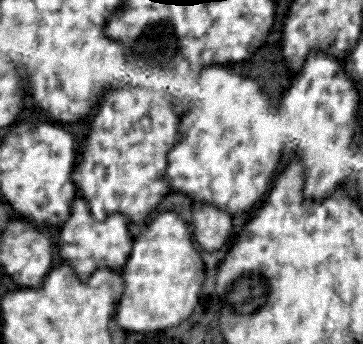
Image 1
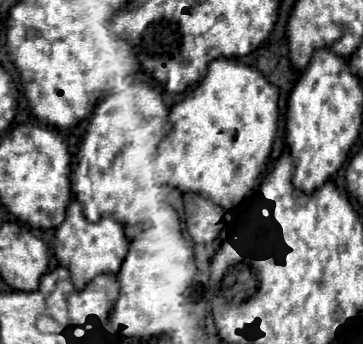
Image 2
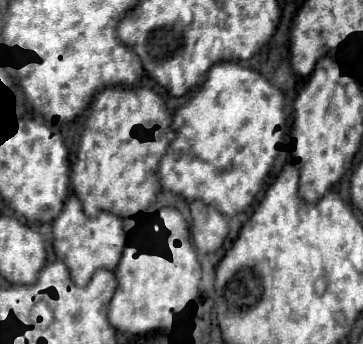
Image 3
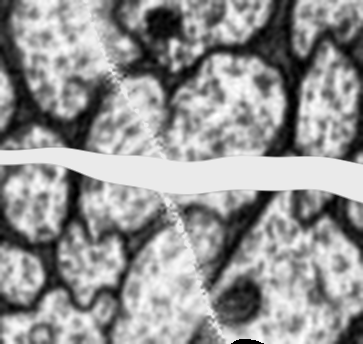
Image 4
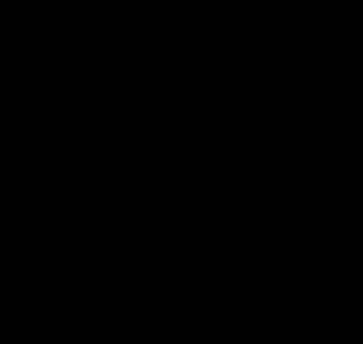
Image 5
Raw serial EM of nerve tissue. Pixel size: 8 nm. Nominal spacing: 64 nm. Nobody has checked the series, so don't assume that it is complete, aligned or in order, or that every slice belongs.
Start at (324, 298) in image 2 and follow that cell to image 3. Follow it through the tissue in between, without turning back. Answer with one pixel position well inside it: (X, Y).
(267, 301)

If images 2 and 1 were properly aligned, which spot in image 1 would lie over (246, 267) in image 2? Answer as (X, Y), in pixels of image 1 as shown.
(257, 276)

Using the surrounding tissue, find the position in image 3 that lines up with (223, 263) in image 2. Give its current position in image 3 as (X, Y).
(226, 269)

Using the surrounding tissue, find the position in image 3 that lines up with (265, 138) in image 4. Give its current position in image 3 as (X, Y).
(266, 159)

